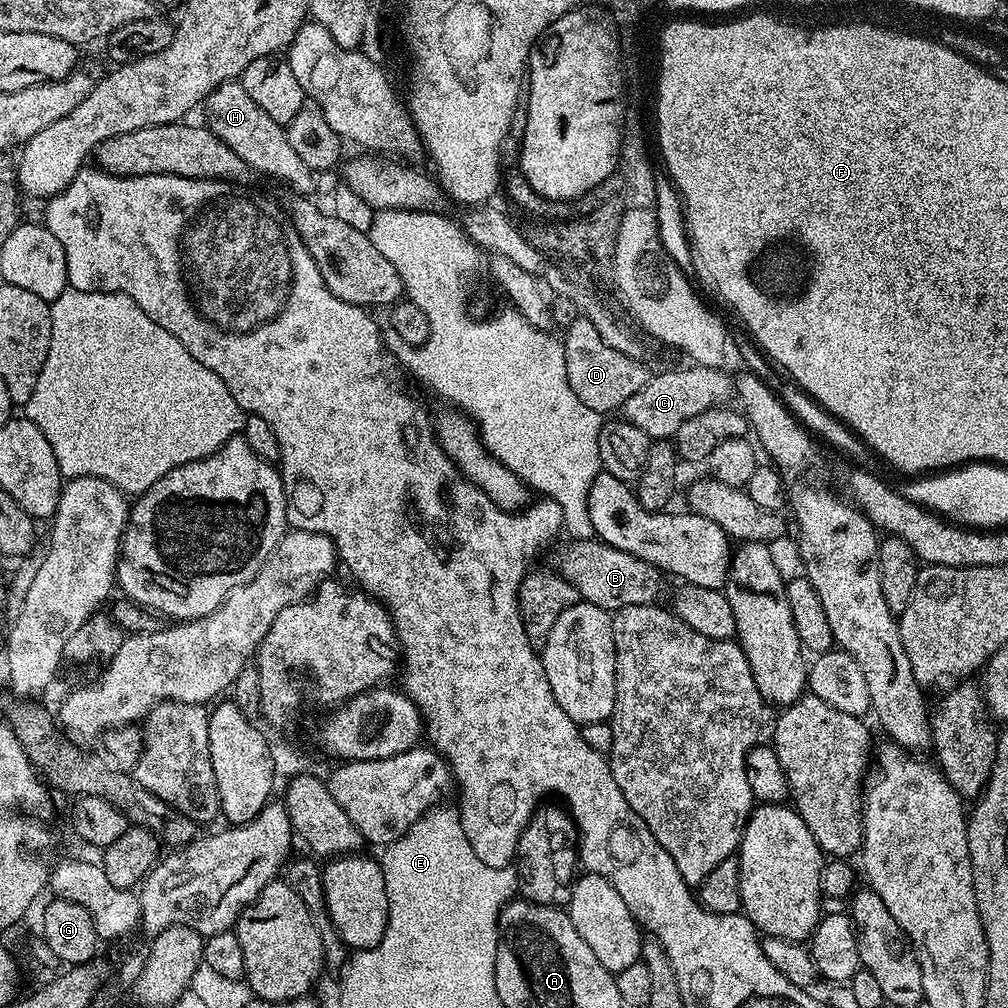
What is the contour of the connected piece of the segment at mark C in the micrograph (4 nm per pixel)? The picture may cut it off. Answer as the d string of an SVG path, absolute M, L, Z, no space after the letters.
M688 366L686 370L668 370L649 377L646 386L632 394L620 409L621 417L641 429L651 440L675 437L678 427L704 410L725 405L734 394L734 382L723 369Z

